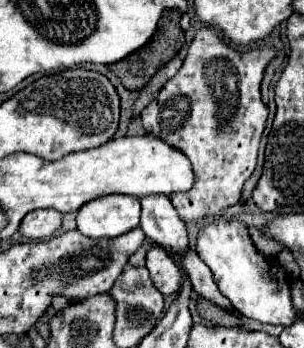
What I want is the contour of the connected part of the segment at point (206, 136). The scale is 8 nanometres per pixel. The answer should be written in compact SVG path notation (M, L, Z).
M203 27L195 33L187 57L179 69L179 73L167 81L155 101L143 109L141 121L147 133L159 135L167 143L175 143L179 151L183 151L193 163L193 171L197 181L191 191L175 193L171 197L177 215L183 221L207 221L221 215L223 209L239 203L243 183L251 177L257 163L259 139L267 121L267 105L261 101L261 81L267 65L275 59L275 47L257 47L251 51L235 51L229 47L213 27Z

